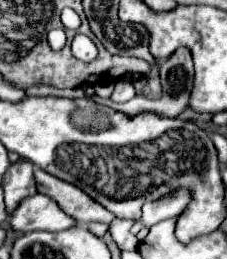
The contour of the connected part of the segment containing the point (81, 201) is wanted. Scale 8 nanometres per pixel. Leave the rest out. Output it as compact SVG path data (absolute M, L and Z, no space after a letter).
M36 169L36 185L38 185L38 193L54 199L60 205L60 209L64 209L70 217L74 217L80 223L92 223L92 221L110 223L114 219L110 211L106 211L100 203L88 197L82 189L58 177L52 177L42 169Z

